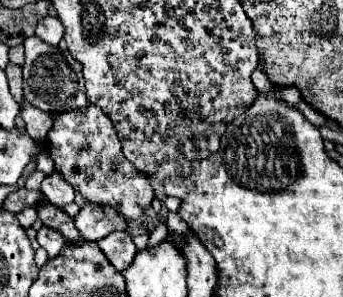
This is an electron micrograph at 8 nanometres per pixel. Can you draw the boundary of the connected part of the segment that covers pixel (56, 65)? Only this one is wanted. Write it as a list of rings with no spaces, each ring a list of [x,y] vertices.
[[[37,36],[25,38],[25,64],[23,64],[23,90],[25,100],[43,112],[65,112],[87,106],[85,80],[81,74],[81,62],[77,62],[69,52],[41,42]]]

